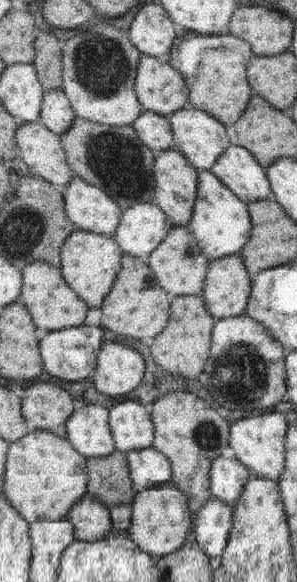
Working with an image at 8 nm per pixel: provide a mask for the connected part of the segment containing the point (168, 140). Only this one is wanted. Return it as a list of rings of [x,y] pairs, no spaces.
[[[145,110],[133,125],[145,146],[149,146],[153,150],[155,148],[159,148],[159,150],[173,148],[175,135],[173,135],[173,127],[168,117]]]

